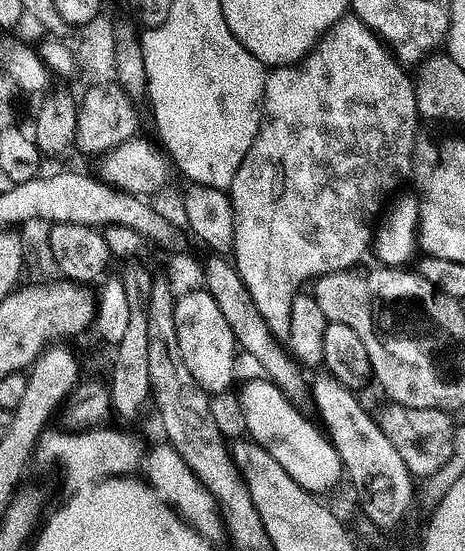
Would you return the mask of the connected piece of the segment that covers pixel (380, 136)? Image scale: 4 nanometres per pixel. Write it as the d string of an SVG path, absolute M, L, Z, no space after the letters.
M345 16L329 28L320 43L312 49L303 62L295 66L282 66L273 69L267 75L264 84L264 104L262 107L262 125L260 135L250 148L246 160L238 168L230 187L232 207L236 213L236 245L234 259L238 277L244 281L252 297L252 303L266 320L269 334L281 340L287 339L292 323L292 307L288 305L301 293L303 282L311 283L325 275L337 274L340 271L351 271L359 267L364 257L369 257L370 247L374 242L374 227L385 213L390 199L397 193L396 189L404 182L404 177L414 170L412 157L416 154L416 133L422 127L420 109L416 99L416 88L413 79L408 78L409 71L396 61L391 50L381 42L380 37L369 26L355 16Z

